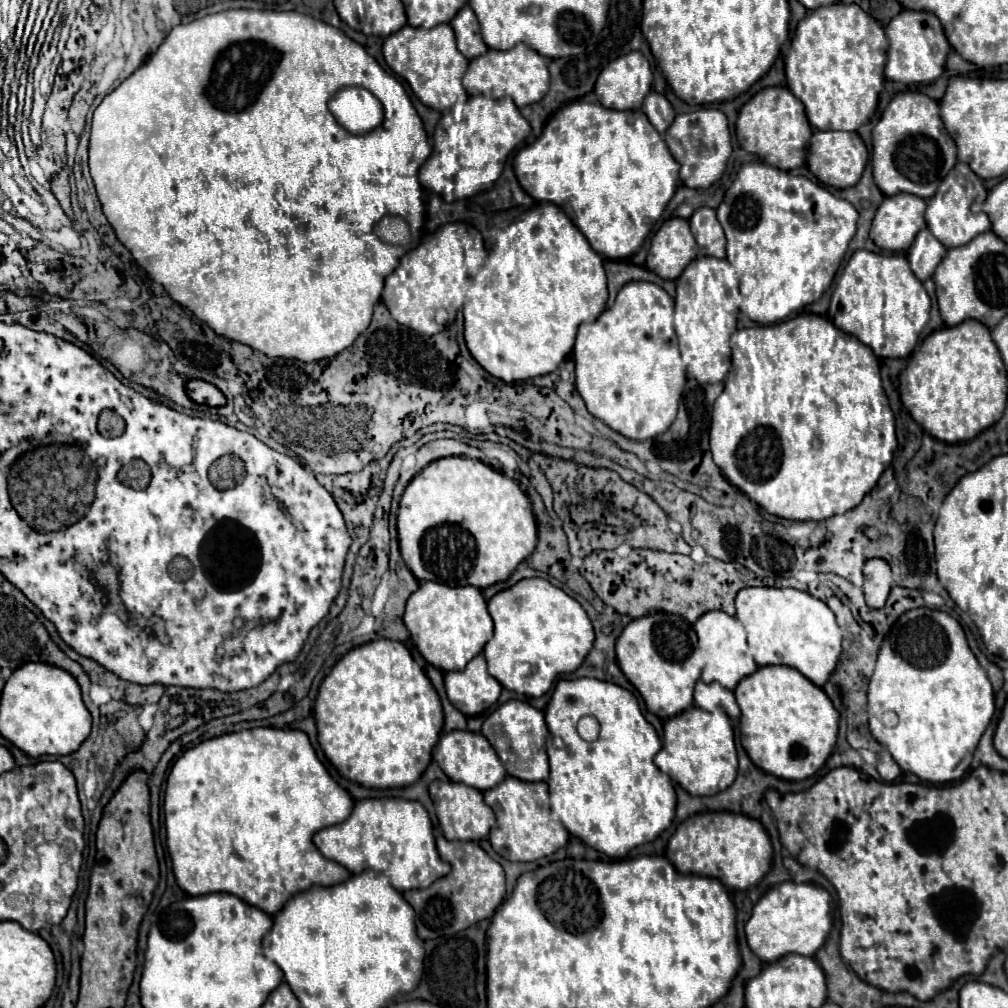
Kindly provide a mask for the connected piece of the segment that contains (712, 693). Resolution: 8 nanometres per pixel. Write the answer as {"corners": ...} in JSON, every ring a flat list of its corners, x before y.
{"corners":[[704,680,696,682,696,690,694,690,694,704,698,708,704,708,708,712,712,710,724,710,730,718,738,718,740,716,740,708,736,704,734,692,720,686,718,682,710,682,706,684]]}

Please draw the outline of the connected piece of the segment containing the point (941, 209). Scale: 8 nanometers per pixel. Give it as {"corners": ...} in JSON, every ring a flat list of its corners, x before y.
{"corners":[[956,162,952,172,940,182,938,192,928,200,926,208,926,224,932,228,932,234,946,246,946,248,956,248,960,244,968,244,974,236,980,232,990,230,990,218,980,206,986,200,986,188,984,182,968,168,964,162]]}

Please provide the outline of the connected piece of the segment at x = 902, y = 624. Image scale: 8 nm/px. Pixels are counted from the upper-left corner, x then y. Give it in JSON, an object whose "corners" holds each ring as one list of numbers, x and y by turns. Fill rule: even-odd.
{"corners":[[922,606,922,608,914,608,914,610,904,612,904,614,892,624,890,632,886,634,886,638,884,638,884,642,882,642,882,646,880,646,880,652,878,652,878,660,876,660,874,674,872,674,870,682,868,682,868,724,870,724,872,736,874,736,880,744,884,744,884,746,888,748,888,752,892,754,892,758,898,762,898,766,900,766,904,772,912,772,912,774,916,774,920,780,926,780,926,782,944,784,944,782,960,780,960,778,964,776,964,772,968,770,968,766,970,766,970,762,972,762,972,754,974,754,974,750,976,750,976,744,978,744,980,736,984,734,986,726,990,724,992,716,994,716,994,688,992,688,992,684,990,684,990,680,988,680,986,670,978,664,976,656,972,654,972,650,970,650,970,646,968,646,968,642,966,642,966,634,964,634,962,626,960,626,950,614,946,614,946,612,942,612,942,610,936,610,936,608,926,608,926,606],[888,710,896,712,896,716,898,716,898,724,896,724,896,726,884,726,884,724,882,724,880,718,882,718,882,714,888,712]]}

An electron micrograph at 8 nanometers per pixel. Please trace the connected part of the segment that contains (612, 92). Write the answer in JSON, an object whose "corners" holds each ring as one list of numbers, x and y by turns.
{"corners":[[630,52,612,60,598,76,594,94,604,108,640,110,652,86,652,70,642,52]]}

